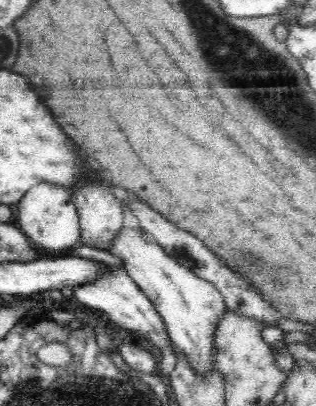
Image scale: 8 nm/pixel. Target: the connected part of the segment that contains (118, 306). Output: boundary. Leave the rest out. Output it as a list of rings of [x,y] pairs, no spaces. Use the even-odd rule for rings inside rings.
[[[109,266],[107,270],[108,272],[103,277],[95,279],[92,284],[73,287],[73,296],[79,303],[107,313],[107,317],[112,323],[119,325],[121,330],[134,332],[139,335],[140,340],[147,339],[149,343],[160,348],[163,360],[159,363],[159,366],[161,365],[161,371],[169,373],[177,365],[177,356],[173,352],[174,347],[171,344],[163,318],[157,313],[147,295],[131,280],[131,277],[123,268]]]

